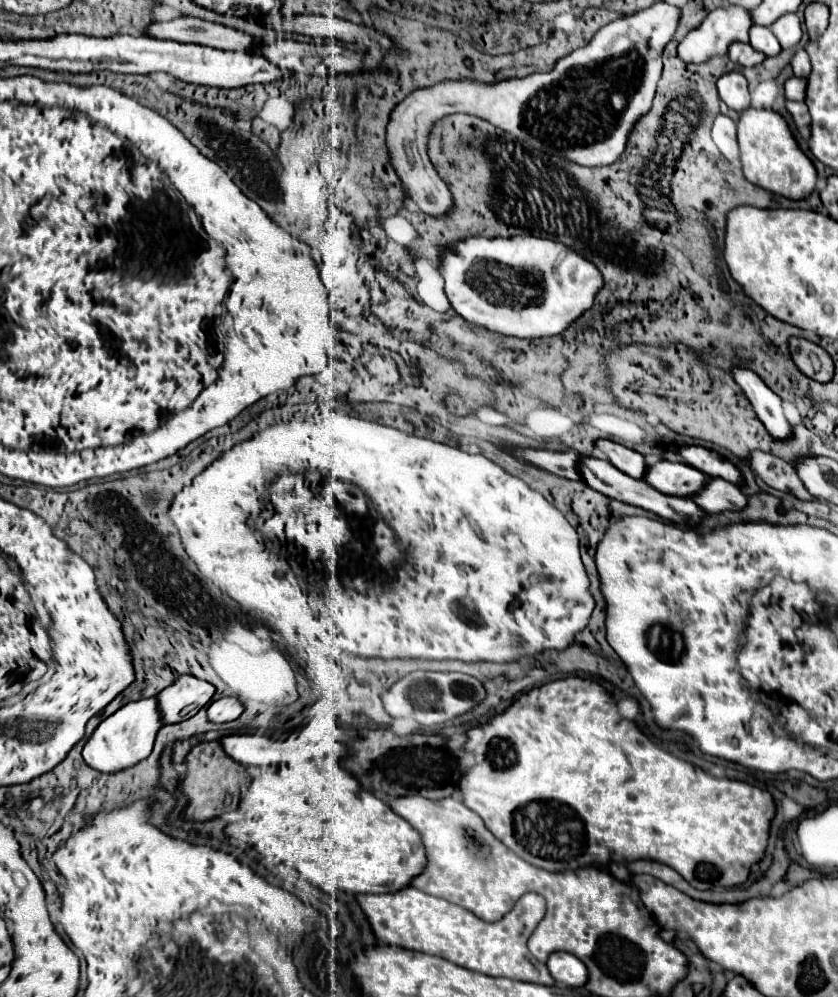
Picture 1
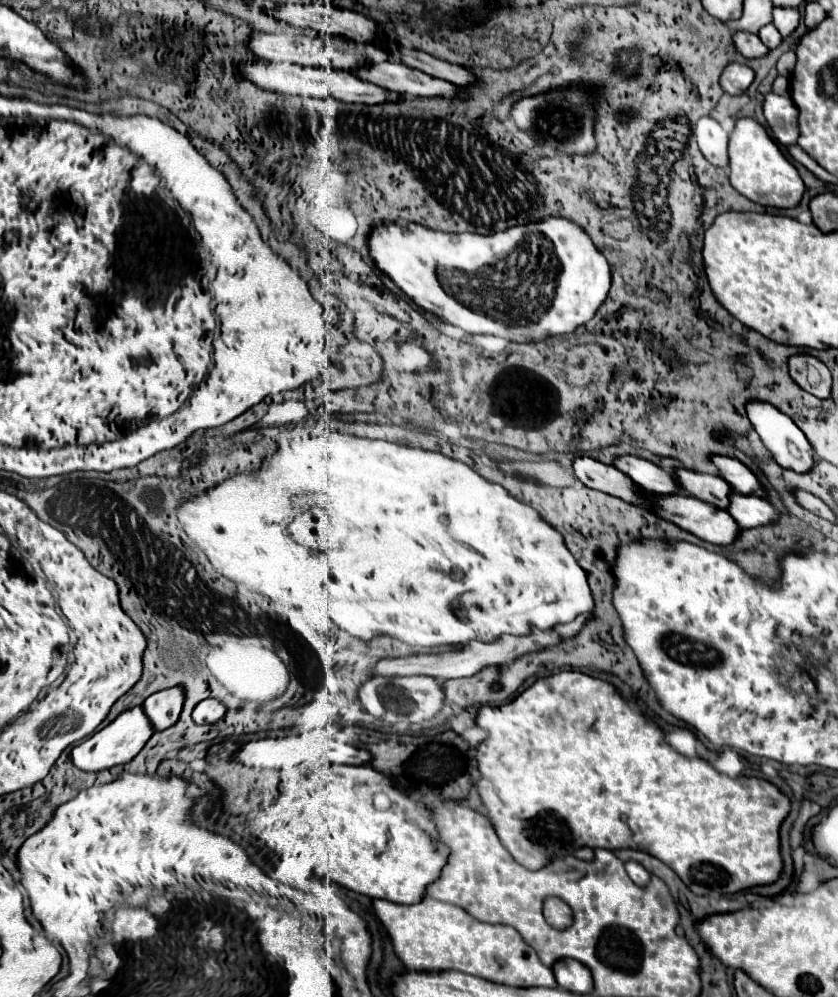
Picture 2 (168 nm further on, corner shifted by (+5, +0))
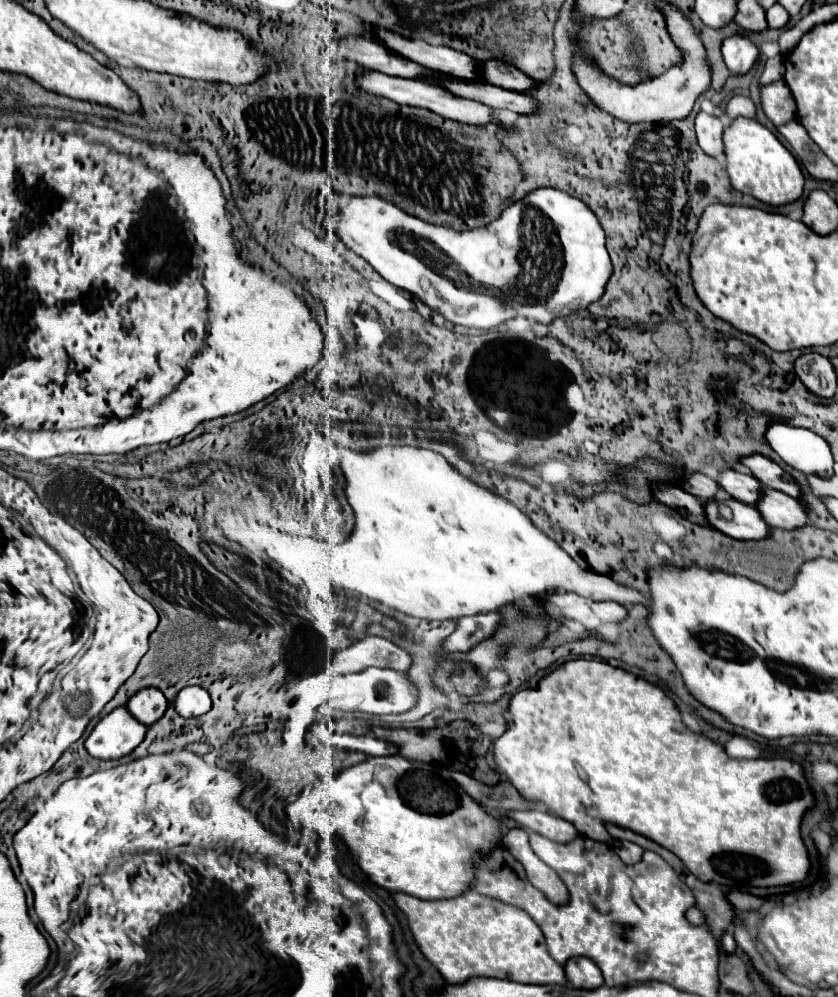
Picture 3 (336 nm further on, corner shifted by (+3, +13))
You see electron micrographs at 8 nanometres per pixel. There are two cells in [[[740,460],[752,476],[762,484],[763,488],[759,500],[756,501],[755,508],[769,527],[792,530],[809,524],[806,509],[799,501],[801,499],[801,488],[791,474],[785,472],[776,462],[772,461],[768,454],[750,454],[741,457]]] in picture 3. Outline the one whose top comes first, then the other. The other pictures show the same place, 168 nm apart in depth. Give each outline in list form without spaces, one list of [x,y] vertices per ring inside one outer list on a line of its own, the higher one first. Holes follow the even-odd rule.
[[[750,454],[741,457],[741,462],[751,472],[752,476],[762,484],[762,487],[779,490],[783,494],[801,499],[801,488],[791,474],[783,470],[768,454]]]
[[[763,487],[755,508],[769,527],[792,530],[809,524],[806,509],[799,499],[779,490]]]

